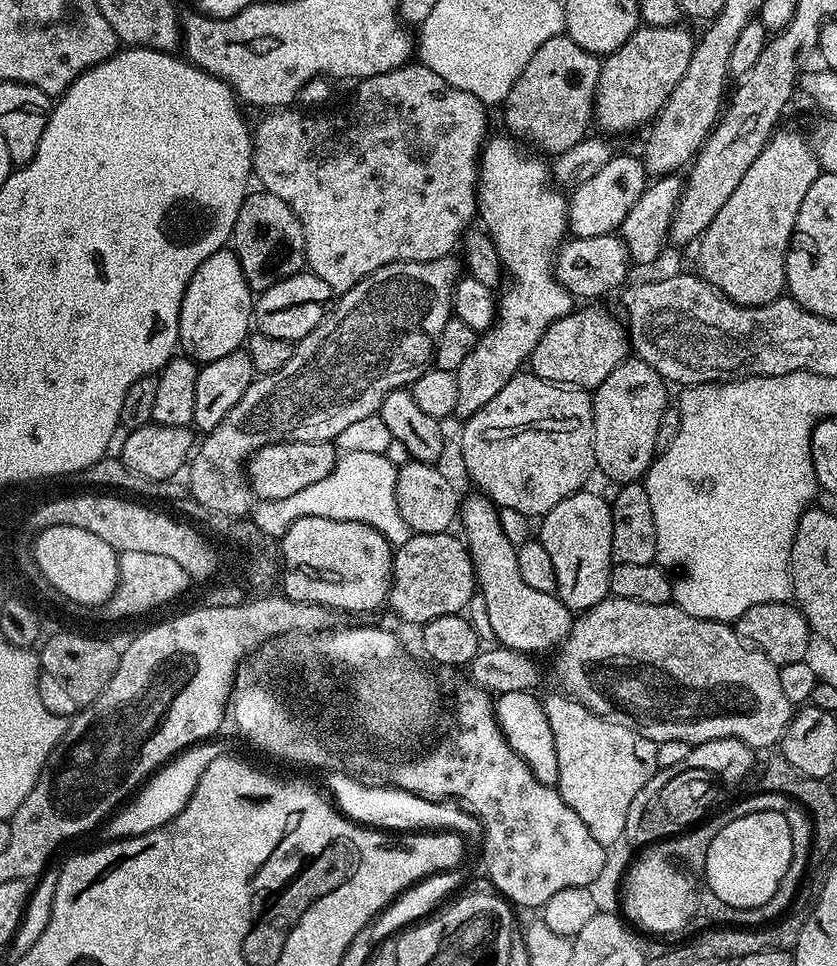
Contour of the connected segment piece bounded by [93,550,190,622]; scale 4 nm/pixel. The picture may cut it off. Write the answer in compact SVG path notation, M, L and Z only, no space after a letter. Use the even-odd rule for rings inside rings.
M128 550L118 554L119 558L119 582L114 594L107 603L93 609L94 616L104 622L116 622L134 618L160 608L163 604L168 604L171 600L176 600L190 585L190 578L174 558L166 558L166 554L143 553L142 550Z

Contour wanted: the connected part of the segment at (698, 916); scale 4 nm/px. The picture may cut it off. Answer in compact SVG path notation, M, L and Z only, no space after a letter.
M696 826L683 834L674 835L674 842L664 839L664 848L659 848L656 844L656 852L650 851L647 847L643 849L648 860L640 860L640 868L636 868L636 872L626 872L623 878L623 915L637 929L645 928L646 931L657 932L660 936L672 936L675 932L684 932L691 924L759 928L781 919L785 912L780 902L763 904L757 908L735 908L722 902L722 898L718 898L714 890L710 890L709 885L700 888L700 884L688 884L684 876L676 876L680 868L664 868L664 864L656 868L656 860L652 860L652 856L688 856L688 852L696 852L696 862L704 864L708 843L712 841L713 829L700 827Z

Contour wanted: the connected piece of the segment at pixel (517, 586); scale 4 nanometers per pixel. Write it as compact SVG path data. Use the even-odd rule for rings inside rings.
M483 494L475 495L461 503L458 520L461 525L464 523L462 536L468 545L468 553L476 571L476 587L479 599L484 599L484 616L488 619L488 628L496 635L495 643L515 652L527 652L529 654L548 651L551 653L553 650L559 649L565 638L568 637L568 631L572 629L574 613L560 601L559 596L551 592L533 590L523 580L522 573L518 571L517 545L511 544L506 538L496 505Z

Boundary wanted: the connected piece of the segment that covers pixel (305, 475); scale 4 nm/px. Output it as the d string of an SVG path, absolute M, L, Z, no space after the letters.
M319 440L318 442L282 442L267 444L249 458L246 471L252 495L257 501L287 498L290 494L298 494L298 490L306 490L314 482L322 482L336 469L338 453L335 443Z

